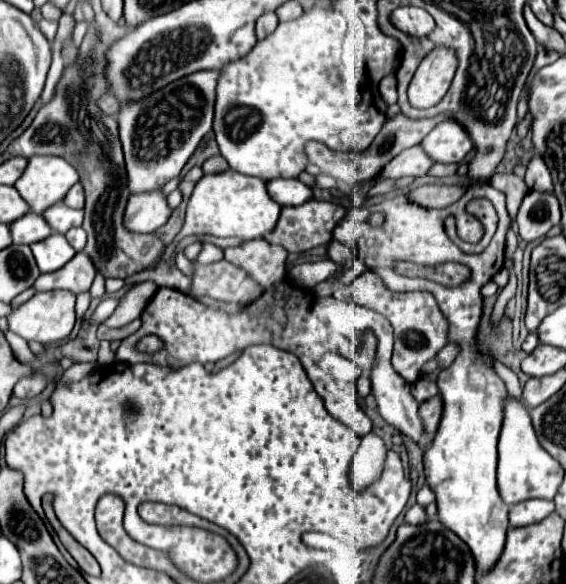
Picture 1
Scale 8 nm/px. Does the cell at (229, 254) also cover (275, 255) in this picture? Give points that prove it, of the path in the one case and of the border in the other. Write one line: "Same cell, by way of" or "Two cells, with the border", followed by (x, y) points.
Same cell, by way of (249, 251), (268, 257)

